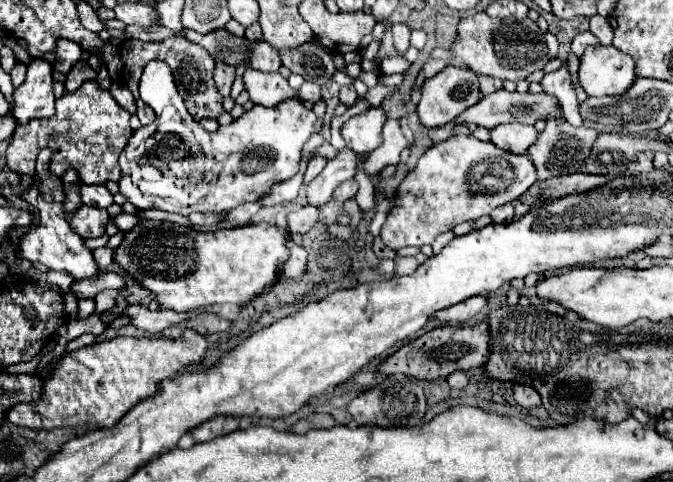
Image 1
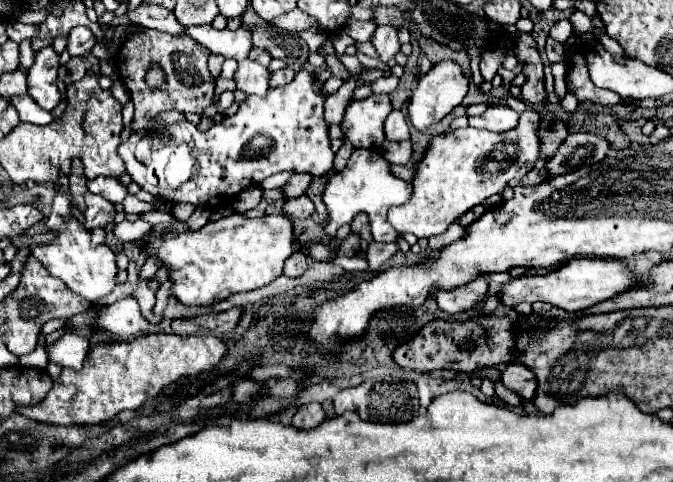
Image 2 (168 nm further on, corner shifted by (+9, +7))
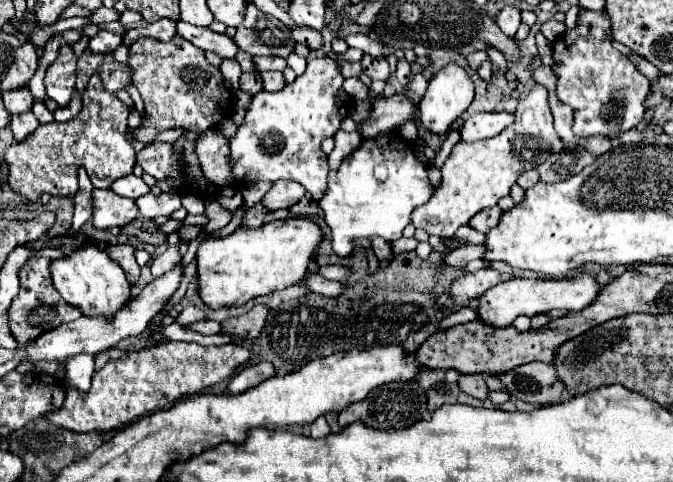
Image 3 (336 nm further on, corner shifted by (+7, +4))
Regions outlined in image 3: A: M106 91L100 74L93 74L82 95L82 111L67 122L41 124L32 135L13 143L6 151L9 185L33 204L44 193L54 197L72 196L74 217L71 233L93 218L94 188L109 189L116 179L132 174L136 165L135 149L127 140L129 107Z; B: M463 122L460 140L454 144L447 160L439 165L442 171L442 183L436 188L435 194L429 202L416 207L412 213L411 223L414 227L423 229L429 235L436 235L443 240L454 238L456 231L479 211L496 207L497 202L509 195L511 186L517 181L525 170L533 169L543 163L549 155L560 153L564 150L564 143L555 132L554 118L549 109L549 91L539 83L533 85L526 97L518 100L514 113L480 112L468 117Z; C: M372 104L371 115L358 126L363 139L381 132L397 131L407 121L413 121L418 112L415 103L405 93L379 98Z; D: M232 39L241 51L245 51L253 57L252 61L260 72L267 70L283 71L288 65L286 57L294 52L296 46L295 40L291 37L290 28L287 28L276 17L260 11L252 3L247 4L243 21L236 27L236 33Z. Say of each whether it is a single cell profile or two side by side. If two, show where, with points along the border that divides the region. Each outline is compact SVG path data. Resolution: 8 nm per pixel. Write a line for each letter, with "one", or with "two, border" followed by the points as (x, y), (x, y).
A: two, border (94, 187), (82, 167), (77, 172), (78, 189), (71, 195)
B: two, border (513, 114), (513, 120), (495, 136), (476, 141), (460, 140)
C: one
D: two, border (253, 58), (256, 55), (283, 56), (285, 58)

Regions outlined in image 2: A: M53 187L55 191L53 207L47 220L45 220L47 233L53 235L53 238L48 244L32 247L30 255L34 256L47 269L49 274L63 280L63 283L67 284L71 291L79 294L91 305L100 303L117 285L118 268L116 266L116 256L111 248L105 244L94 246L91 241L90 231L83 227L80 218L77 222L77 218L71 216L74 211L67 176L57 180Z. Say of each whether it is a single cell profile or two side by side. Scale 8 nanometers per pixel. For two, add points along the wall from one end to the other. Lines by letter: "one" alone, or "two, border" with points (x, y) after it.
A: one

